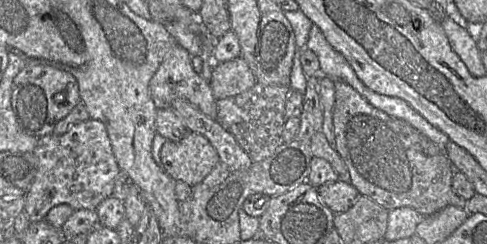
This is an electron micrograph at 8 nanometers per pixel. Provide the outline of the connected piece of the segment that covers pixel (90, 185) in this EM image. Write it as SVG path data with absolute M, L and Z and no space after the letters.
M89 118L75 124L63 135L43 136L37 141L33 153L37 157L37 171L25 195L24 206L31 223L44 220L57 205L68 204L74 210L96 210L103 200L112 196L120 168L102 122Z

